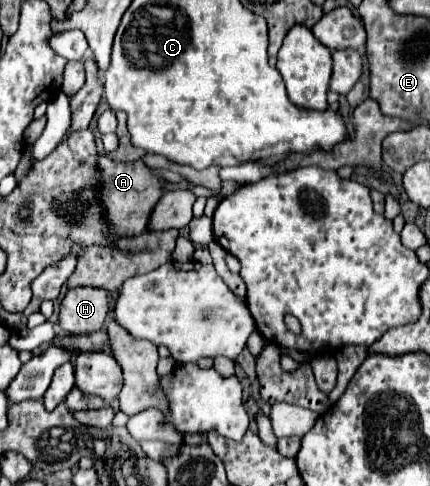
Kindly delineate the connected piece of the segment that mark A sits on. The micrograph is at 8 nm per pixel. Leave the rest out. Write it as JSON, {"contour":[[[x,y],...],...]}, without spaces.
{"contour":[[[99,156],[99,170],[101,170],[101,182],[103,182],[103,196],[101,204],[107,212],[107,220],[111,228],[119,236],[137,236],[147,230],[149,216],[163,196],[163,184],[165,180],[151,174],[151,170],[145,166],[145,162],[115,162],[107,156]]]}

